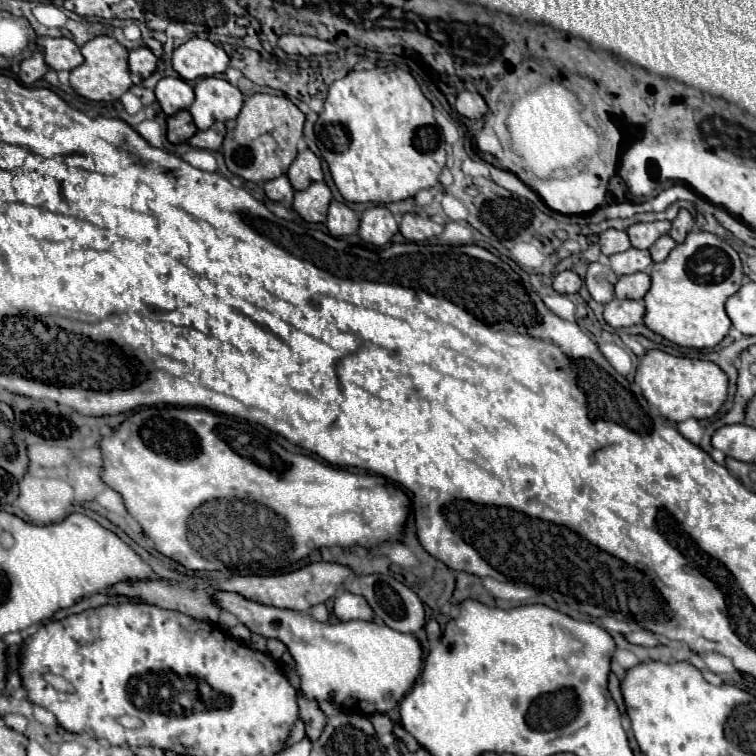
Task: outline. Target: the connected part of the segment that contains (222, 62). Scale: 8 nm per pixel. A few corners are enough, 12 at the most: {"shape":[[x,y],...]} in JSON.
{"shape":[[193,37],[173,51],[173,69],[185,79],[221,75],[223,47]]}

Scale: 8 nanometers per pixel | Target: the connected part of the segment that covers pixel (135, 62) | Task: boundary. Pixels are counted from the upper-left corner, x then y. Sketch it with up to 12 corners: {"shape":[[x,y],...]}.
{"shape":[[149,47],[129,51],[129,71],[147,79],[157,67]]}

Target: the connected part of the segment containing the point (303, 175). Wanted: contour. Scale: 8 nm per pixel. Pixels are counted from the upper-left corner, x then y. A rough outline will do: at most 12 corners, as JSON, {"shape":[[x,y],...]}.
{"shape":[[311,149],[299,151],[289,165],[293,189],[307,189],[321,181],[319,157]]}

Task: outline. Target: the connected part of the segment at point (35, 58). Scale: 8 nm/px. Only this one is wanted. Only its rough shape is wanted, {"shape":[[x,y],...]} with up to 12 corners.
{"shape":[[39,51],[21,61],[19,79],[33,85],[47,73]]}

